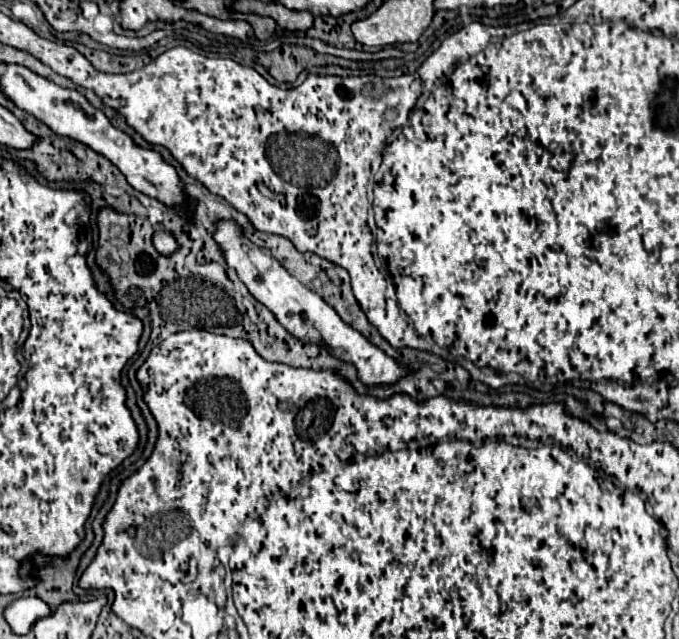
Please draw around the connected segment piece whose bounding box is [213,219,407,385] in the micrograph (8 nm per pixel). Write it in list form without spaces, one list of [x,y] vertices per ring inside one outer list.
[[[217,221],[215,223],[215,233],[213,233],[215,243],[219,245],[219,249],[223,251],[223,257],[227,261],[229,267],[233,267],[239,275],[239,279],[245,283],[245,287],[249,289],[249,293],[263,303],[265,307],[269,307],[277,321],[295,337],[303,343],[307,343],[307,332],[310,327],[317,329],[321,335],[321,345],[335,357],[343,359],[343,361],[351,361],[357,371],[359,371],[359,379],[365,385],[383,385],[383,383],[395,383],[397,379],[401,379],[403,375],[407,375],[407,369],[395,361],[393,357],[385,355],[379,347],[371,345],[359,331],[355,331],[353,327],[349,327],[347,323],[341,321],[341,317],[333,311],[331,305],[327,305],[315,291],[307,289],[305,285],[301,285],[273,255],[269,249],[263,249],[263,253],[269,259],[269,267],[267,269],[259,269],[251,257],[243,251],[243,243],[247,243],[245,237],[237,235],[237,229],[233,225],[233,221]]]

